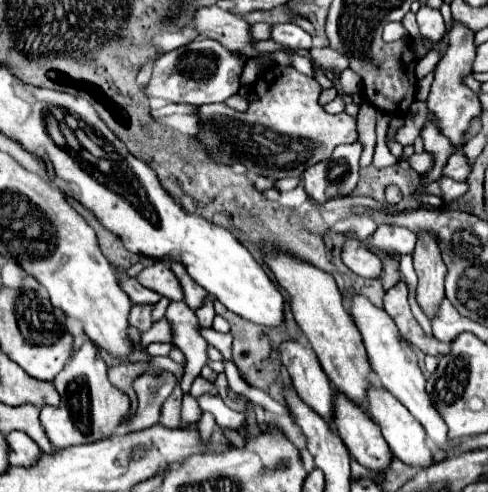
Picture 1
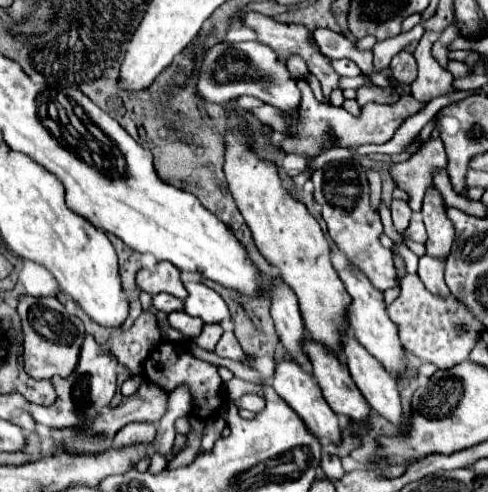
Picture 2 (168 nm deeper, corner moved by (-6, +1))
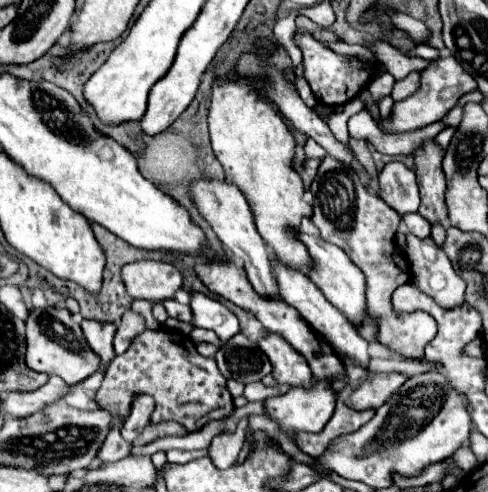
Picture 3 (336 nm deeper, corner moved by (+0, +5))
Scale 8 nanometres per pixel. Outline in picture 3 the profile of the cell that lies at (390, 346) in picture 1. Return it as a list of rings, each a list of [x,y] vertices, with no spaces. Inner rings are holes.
[[[300,232],[300,240],[306,244],[310,256],[314,258],[314,268],[308,272],[308,278],[322,290],[322,294],[326,296],[326,300],[332,306],[336,306],[356,328],[360,328],[362,320],[366,318],[364,272],[360,272],[360,268],[356,268],[356,264],[352,264],[350,256],[342,248],[338,248],[326,240],[320,240],[320,238],[312,238],[302,232]]]

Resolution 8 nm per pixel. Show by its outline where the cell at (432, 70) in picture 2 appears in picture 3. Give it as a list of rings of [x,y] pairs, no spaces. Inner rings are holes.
[[[410,72],[404,80],[400,80],[400,82],[394,84],[394,90],[392,90],[390,96],[394,100],[404,100],[410,94],[414,94],[418,88],[420,88],[420,72]]]

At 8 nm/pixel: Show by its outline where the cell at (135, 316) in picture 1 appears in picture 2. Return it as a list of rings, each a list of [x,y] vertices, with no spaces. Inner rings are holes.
[[[142,312],[130,330],[118,330],[106,344],[118,362],[128,368],[130,378],[134,378],[142,376],[142,362],[160,340],[156,318],[150,312]]]

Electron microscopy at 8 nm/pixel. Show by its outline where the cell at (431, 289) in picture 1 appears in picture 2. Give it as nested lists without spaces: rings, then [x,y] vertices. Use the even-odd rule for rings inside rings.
[[[432,186],[426,190],[424,206],[422,206],[422,218],[428,230],[428,254],[446,258],[450,252],[450,246],[454,242],[454,226],[446,216],[446,204],[442,194]]]

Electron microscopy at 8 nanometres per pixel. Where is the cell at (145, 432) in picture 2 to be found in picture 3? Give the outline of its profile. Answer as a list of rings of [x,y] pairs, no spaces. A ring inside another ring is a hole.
[[[112,428],[110,434],[106,436],[100,452],[98,452],[98,458],[104,460],[104,462],[116,462],[116,460],[122,460],[130,454],[132,450],[132,444],[128,444],[122,434],[120,434],[120,428]]]

